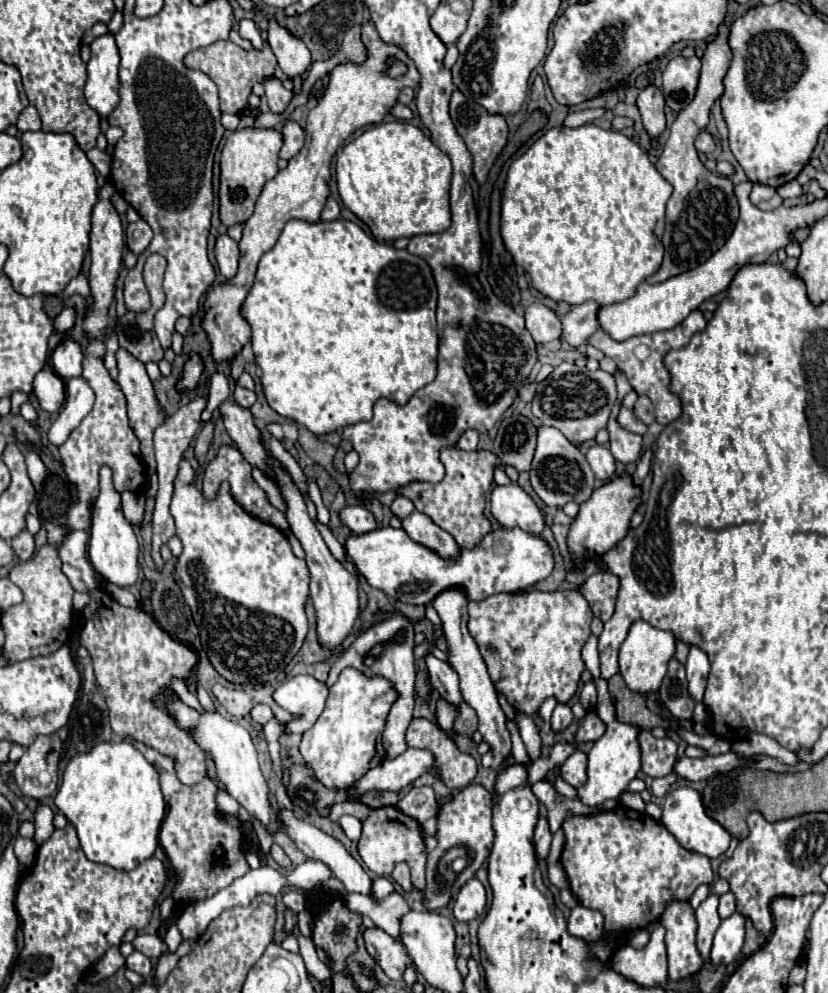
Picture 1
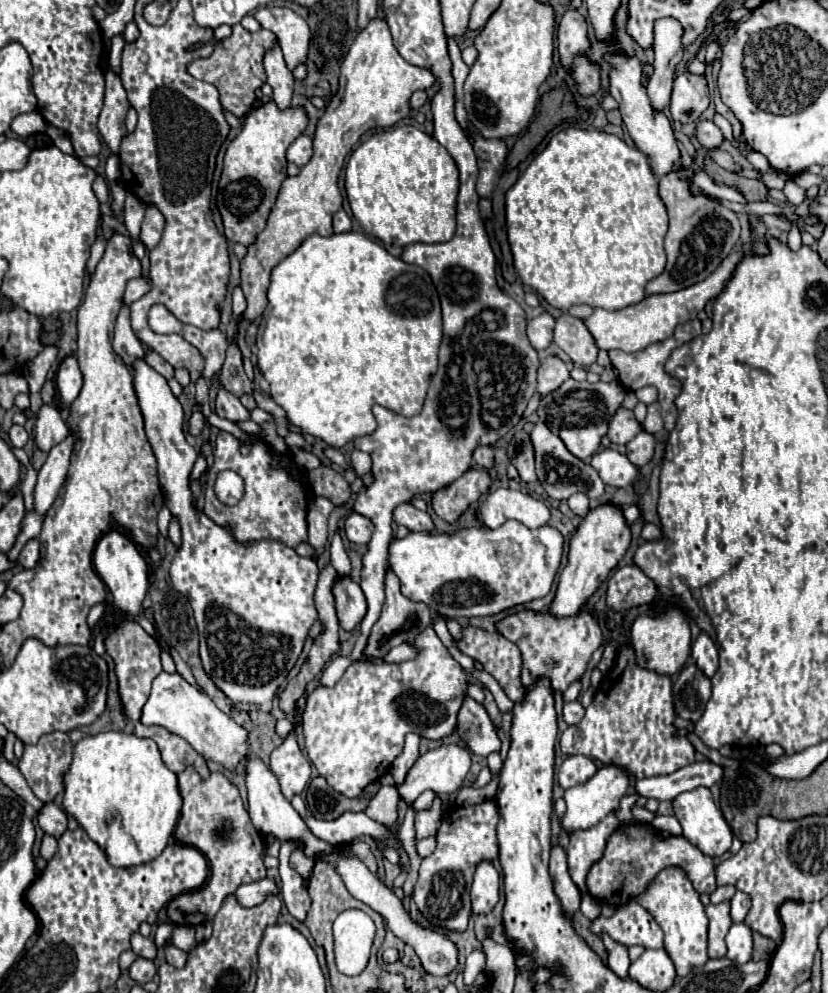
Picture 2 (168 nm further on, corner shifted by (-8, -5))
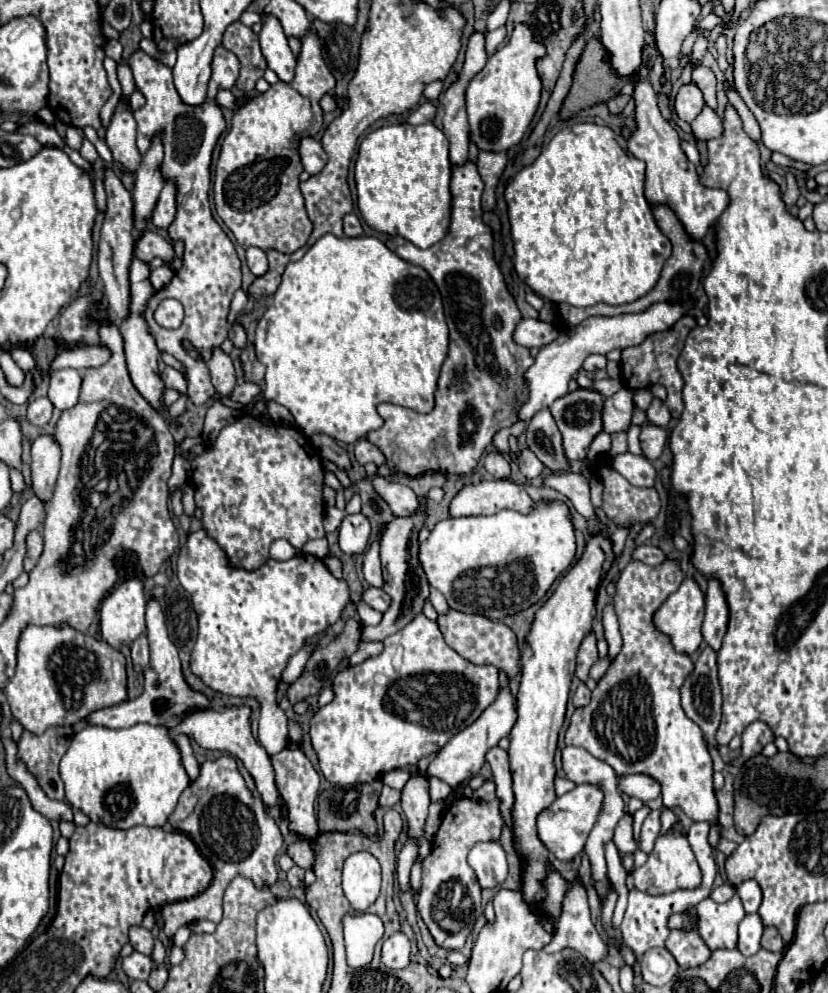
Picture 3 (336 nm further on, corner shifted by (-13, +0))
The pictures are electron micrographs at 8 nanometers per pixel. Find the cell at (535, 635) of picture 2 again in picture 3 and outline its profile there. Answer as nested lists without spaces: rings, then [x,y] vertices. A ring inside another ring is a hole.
[[[589,633],[581,647],[579,647],[579,653],[577,653],[577,671],[575,675],[581,679],[581,681],[587,681],[589,679],[589,669],[591,665],[599,659],[599,653],[597,653],[597,639],[593,633]]]

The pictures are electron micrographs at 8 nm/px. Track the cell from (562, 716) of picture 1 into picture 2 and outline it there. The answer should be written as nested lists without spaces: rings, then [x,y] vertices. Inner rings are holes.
[[[578,700],[570,702],[570,704],[564,704],[564,722],[566,724],[570,724],[570,726],[578,724],[582,718],[584,718],[584,708]]]

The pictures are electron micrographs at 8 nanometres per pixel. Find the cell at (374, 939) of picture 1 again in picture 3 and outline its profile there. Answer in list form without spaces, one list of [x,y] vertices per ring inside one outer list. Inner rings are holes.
[[[395,933],[383,941],[381,961],[389,969],[403,969],[409,965],[409,939],[405,933]]]

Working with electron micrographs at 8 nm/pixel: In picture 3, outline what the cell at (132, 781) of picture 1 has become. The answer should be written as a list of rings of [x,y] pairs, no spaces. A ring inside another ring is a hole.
[[[145,723],[127,729],[107,729],[87,725],[73,737],[67,753],[59,763],[59,775],[65,783],[65,795],[71,807],[89,815],[91,821],[115,829],[129,829],[135,825],[163,827],[169,815],[173,813],[179,795],[189,787],[189,777],[187,771],[183,769],[181,753],[167,727]]]

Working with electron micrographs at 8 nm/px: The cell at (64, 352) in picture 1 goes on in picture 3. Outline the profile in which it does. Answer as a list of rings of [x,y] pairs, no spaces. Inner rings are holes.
[[[55,369],[51,371],[49,401],[59,409],[67,411],[79,403],[81,375],[75,369]]]

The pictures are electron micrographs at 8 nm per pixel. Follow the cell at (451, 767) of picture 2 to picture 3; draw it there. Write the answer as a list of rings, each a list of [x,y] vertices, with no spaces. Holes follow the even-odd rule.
[[[503,687],[497,695],[497,699],[481,713],[481,717],[471,723],[469,727],[465,727],[463,731],[459,731],[431,761],[427,773],[429,775],[449,775],[449,785],[457,787],[463,781],[479,775],[483,763],[485,763],[485,755],[489,749],[493,749],[503,737],[509,735],[509,731],[513,729],[517,721],[517,699],[513,697],[509,687]]]

